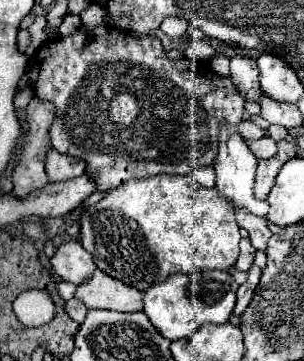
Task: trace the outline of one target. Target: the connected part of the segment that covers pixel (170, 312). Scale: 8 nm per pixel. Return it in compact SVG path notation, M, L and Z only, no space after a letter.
M201 271L195 275L175 273L167 281L151 285L145 291L145 315L157 331L169 341L185 339L205 323L225 323L235 307L237 283L227 271Z

